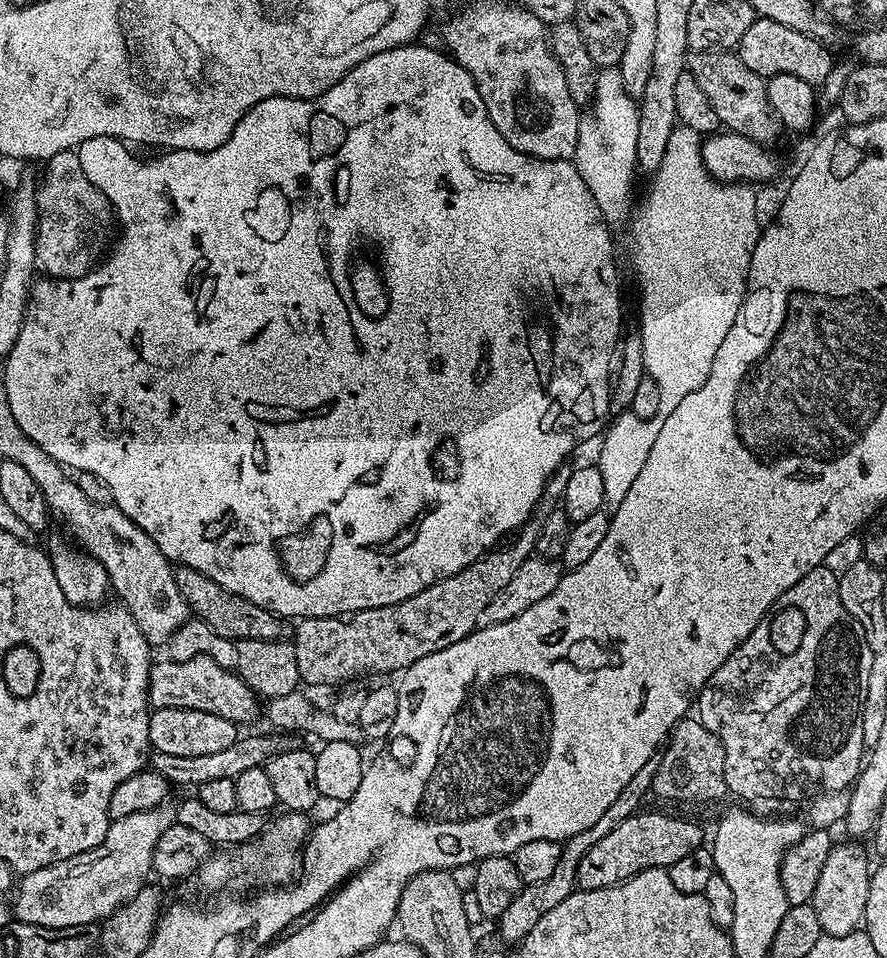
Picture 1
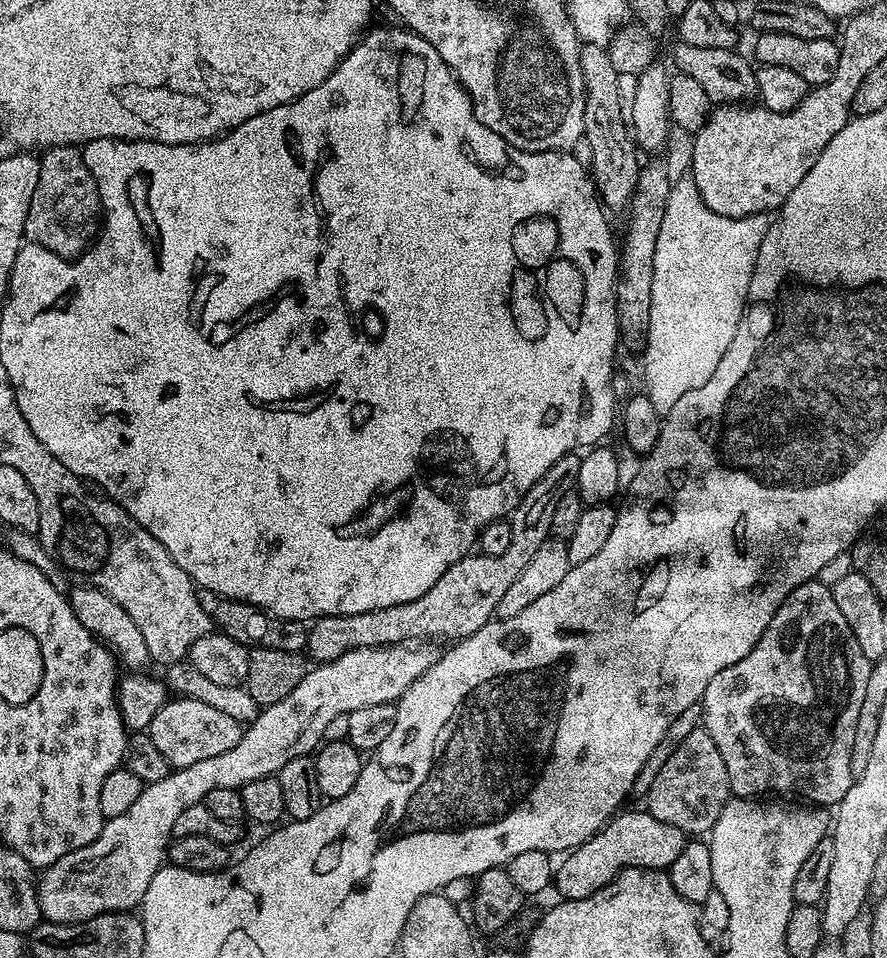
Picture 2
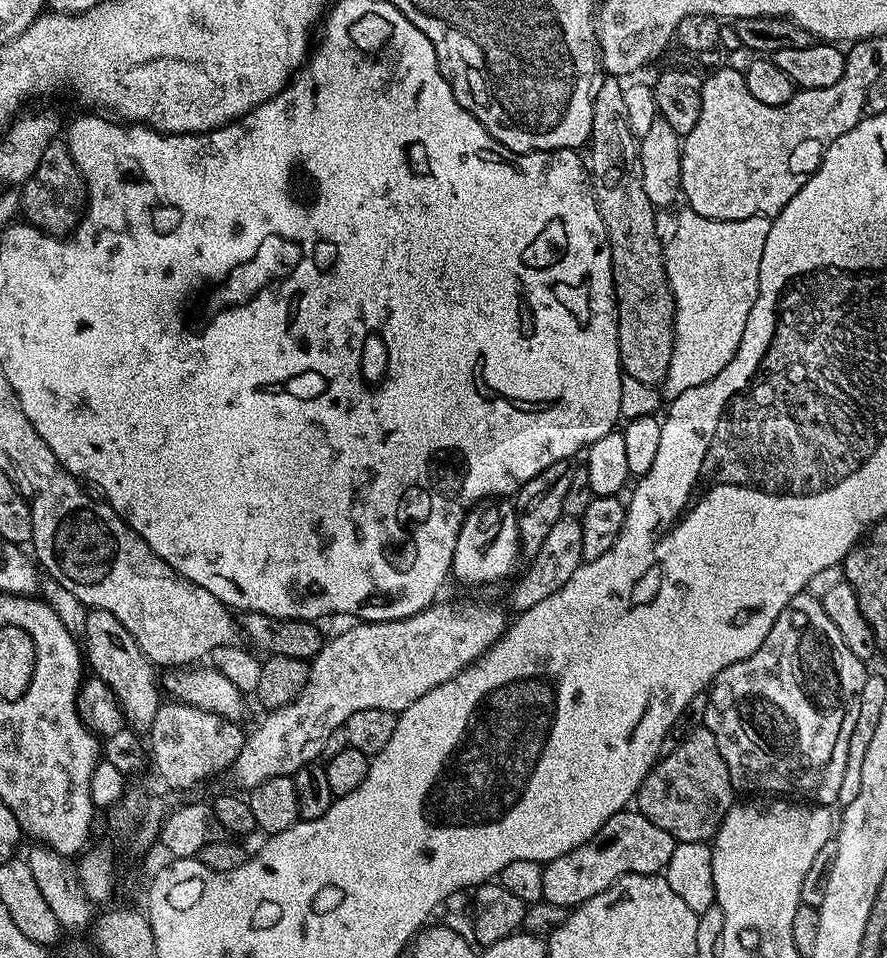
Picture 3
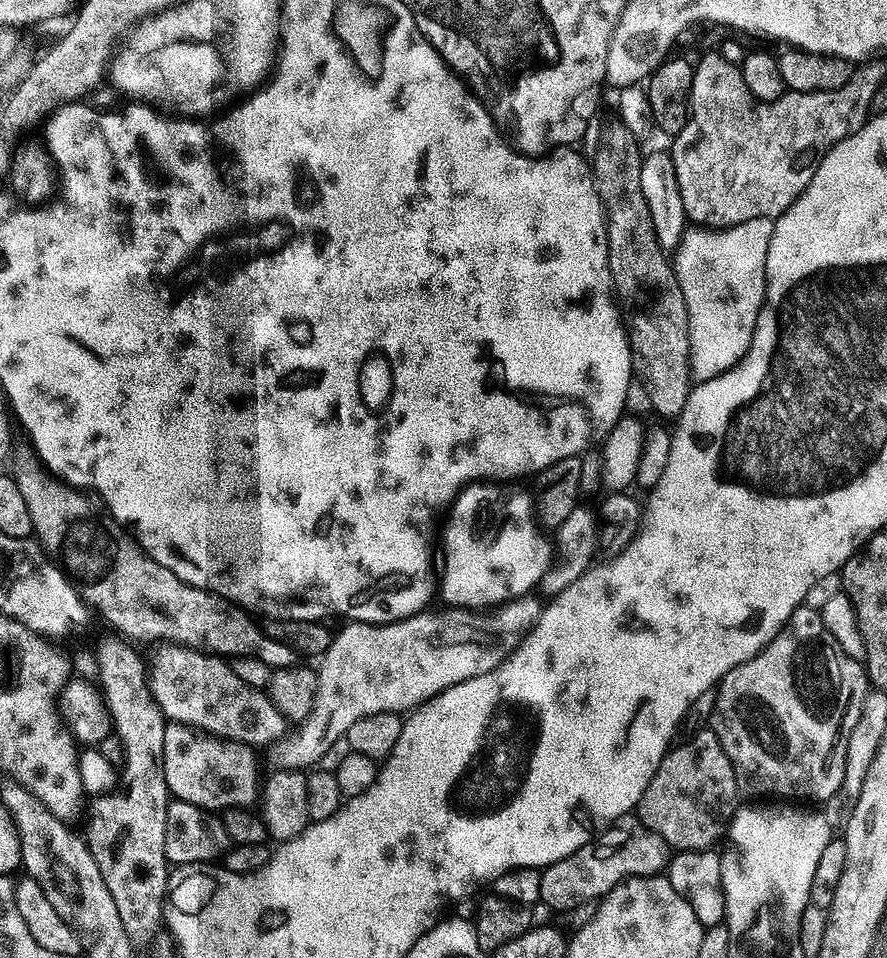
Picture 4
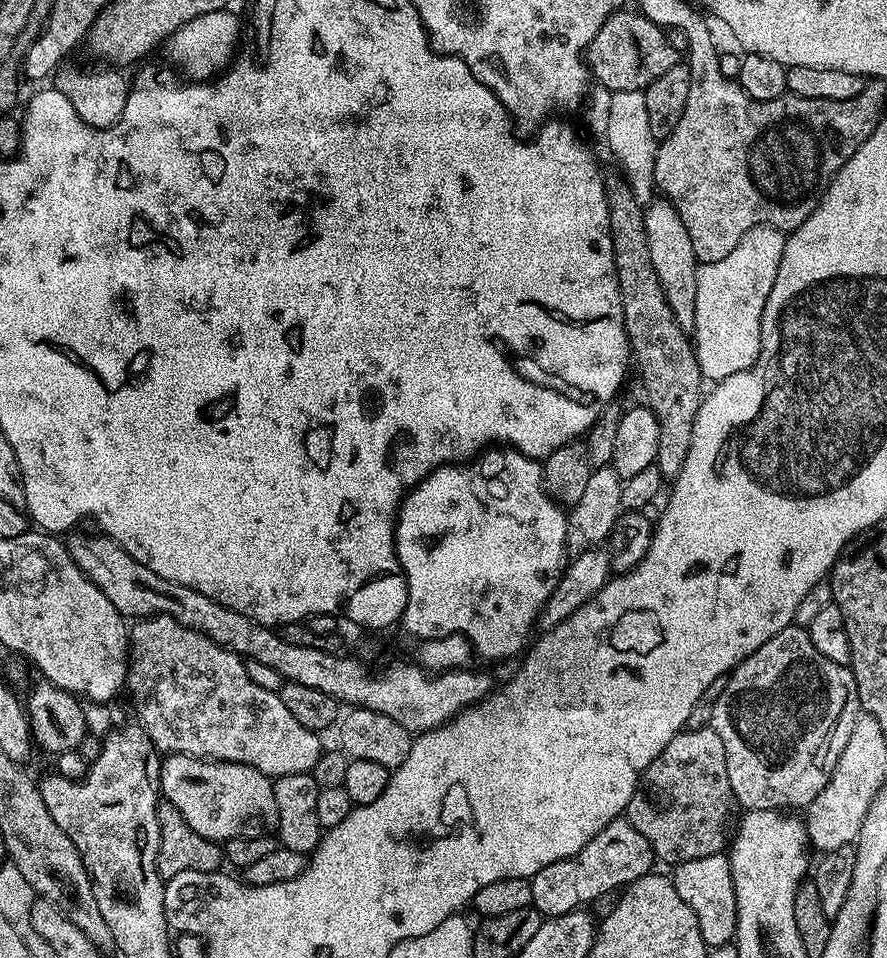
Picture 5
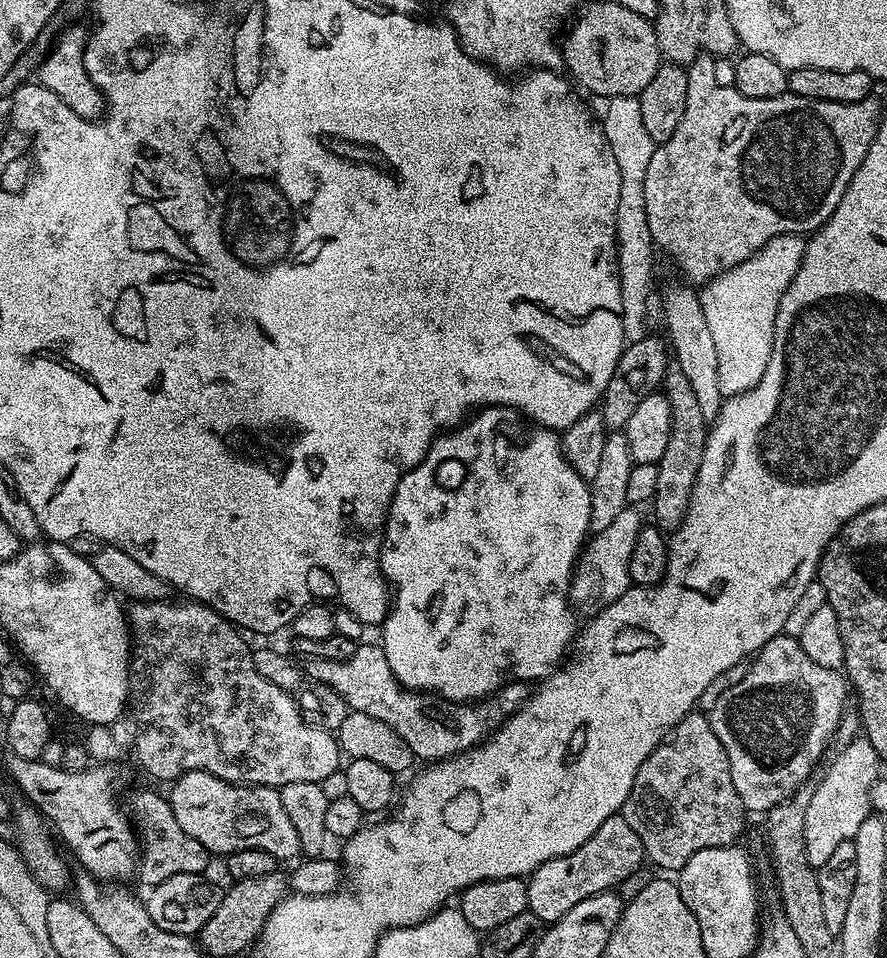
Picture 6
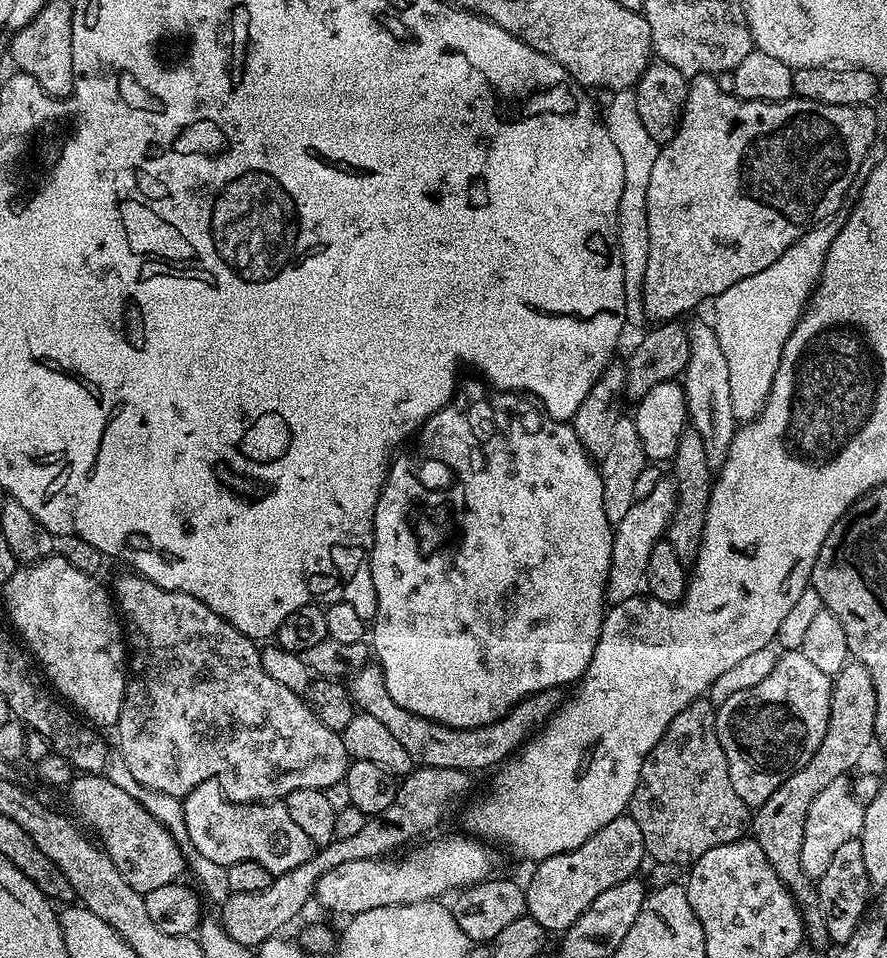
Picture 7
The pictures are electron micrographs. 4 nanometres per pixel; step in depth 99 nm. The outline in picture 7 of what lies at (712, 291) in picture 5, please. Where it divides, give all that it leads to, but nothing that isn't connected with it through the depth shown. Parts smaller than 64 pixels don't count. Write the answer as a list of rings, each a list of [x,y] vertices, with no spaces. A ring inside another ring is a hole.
[[[828,227],[811,228],[777,260],[770,262],[770,266],[758,270],[758,274],[750,274],[750,278],[742,278],[742,282],[734,282],[734,286],[715,297],[714,327],[730,369],[730,402],[737,421],[756,419],[768,400],[786,338],[804,311],[816,281],[820,279],[828,248],[836,237],[836,228]]]

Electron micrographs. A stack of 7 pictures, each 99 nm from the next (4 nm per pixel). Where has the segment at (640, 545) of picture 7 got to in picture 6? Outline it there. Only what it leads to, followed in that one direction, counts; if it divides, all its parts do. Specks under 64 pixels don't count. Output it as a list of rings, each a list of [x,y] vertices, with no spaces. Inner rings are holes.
[[[636,506],[624,508],[622,514],[618,514],[618,518],[610,522],[610,526],[606,526],[606,530],[595,533],[587,541],[572,574],[572,585],[568,587],[568,602],[577,613],[595,614],[601,608],[610,606],[610,602],[622,598],[622,594],[633,587],[630,554],[634,554],[634,542],[638,542],[640,529],[646,524],[646,520],[640,517],[640,512],[641,509]]]

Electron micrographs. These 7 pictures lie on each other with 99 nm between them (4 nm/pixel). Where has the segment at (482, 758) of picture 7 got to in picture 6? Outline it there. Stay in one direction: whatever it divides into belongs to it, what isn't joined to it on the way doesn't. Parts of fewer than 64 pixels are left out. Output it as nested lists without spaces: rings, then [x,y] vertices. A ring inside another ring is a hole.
[[[361,643],[345,660],[305,659],[302,671],[311,683],[325,684],[342,694],[351,711],[370,714],[370,718],[386,722],[386,726],[410,746],[413,757],[417,761],[424,760],[420,762],[449,760],[460,752],[469,752],[507,722],[530,695],[525,681],[513,680],[479,702],[437,702],[427,695],[404,689],[394,678],[394,670],[390,670],[390,662],[386,662],[386,654],[379,643]]]

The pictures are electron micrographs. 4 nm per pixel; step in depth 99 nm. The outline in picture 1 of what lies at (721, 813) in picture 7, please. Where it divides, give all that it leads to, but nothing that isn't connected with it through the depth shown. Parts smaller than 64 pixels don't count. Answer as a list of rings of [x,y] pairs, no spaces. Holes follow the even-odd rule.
[[[699,718],[679,720],[668,733],[668,739],[660,752],[661,765],[654,774],[651,791],[664,800],[693,800],[696,804],[708,804],[729,795],[726,784],[726,754],[722,742],[702,726]]]

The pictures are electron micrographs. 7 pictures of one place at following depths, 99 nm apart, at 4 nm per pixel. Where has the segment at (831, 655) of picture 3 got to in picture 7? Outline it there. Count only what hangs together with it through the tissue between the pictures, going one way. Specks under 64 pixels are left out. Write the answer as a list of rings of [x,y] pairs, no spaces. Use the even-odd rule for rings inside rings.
[[[784,650],[776,657],[774,670],[758,682],[758,686],[750,686],[750,690],[742,690],[738,694],[726,698],[716,708],[716,729],[718,742],[722,742],[722,750],[726,754],[726,762],[730,766],[730,782],[734,782],[734,790],[738,790],[738,798],[746,802],[749,809],[755,810],[786,782],[822,746],[822,734],[826,734],[826,726],[830,718],[830,698],[832,697],[833,677],[822,674],[806,654],[799,650]]]

